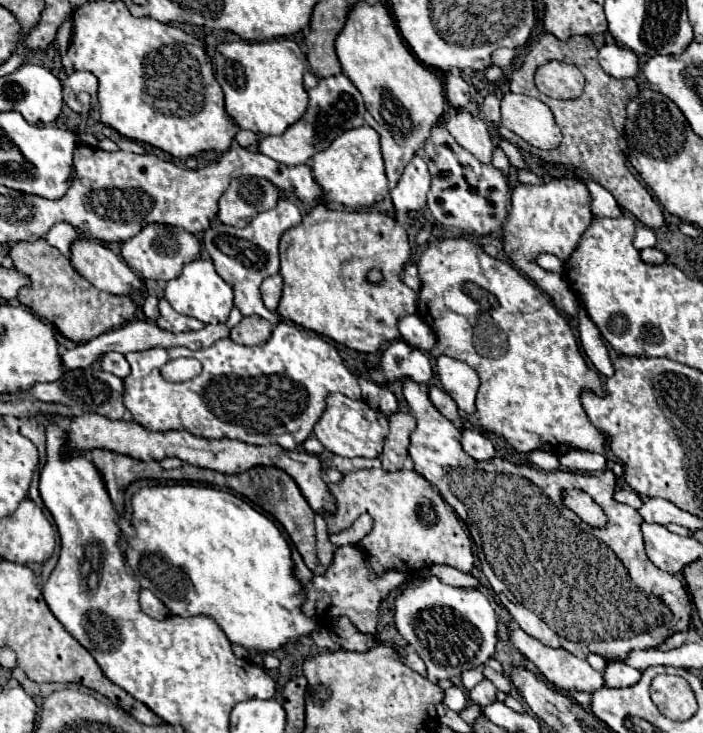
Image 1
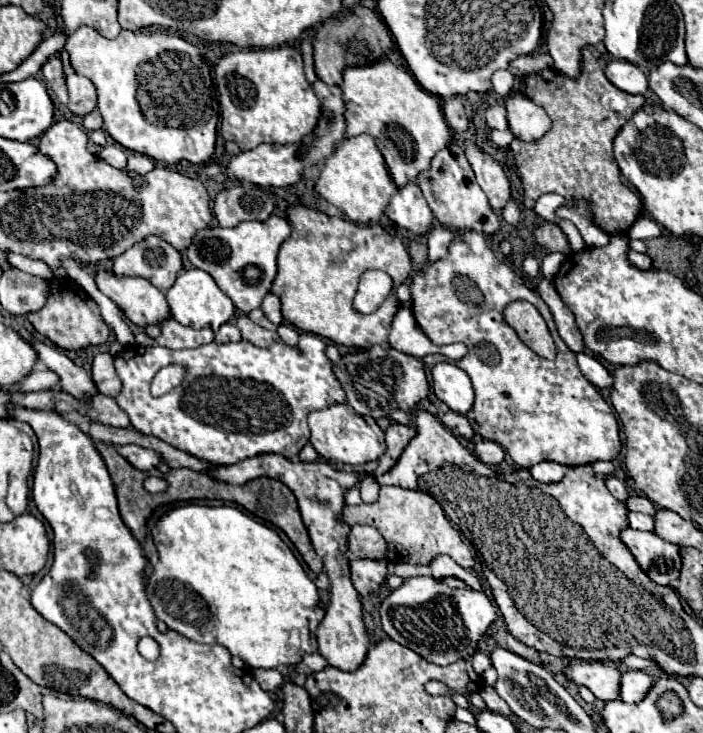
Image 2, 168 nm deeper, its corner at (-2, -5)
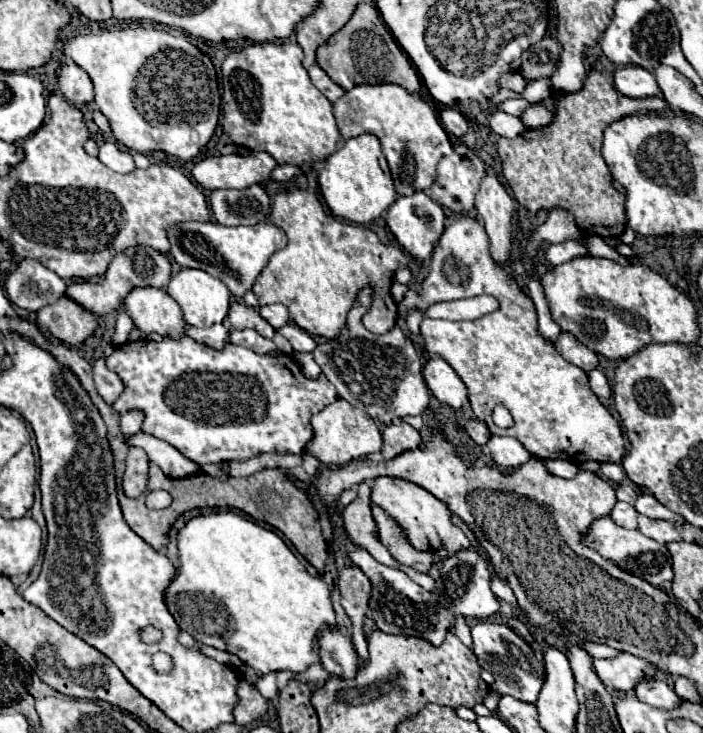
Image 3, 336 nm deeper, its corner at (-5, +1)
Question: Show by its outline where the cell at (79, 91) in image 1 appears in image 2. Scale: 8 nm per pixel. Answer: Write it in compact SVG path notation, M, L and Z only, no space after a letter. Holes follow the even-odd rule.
M69 74L65 78L65 82L67 82L67 90L69 90L69 104L67 106L73 114L85 116L91 110L95 110L97 90L89 78L79 76L79 74Z

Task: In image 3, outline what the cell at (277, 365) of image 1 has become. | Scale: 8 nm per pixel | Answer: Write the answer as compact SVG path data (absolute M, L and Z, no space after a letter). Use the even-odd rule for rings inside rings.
M166 336L162 342L136 340L116 346L112 356L106 358L106 366L124 382L124 392L112 408L118 414L132 408L142 410L144 432L166 440L200 466L244 460L262 452L302 454L314 434L310 416L338 398L334 384L324 374L308 378L300 364L286 354L258 354L252 348L236 346L232 342L226 342L222 350L216 350L188 336L178 340Z

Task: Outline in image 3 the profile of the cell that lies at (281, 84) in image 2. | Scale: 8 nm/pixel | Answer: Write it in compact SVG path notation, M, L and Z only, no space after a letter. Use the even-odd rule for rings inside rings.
M262 42L232 52L222 62L222 128L230 140L250 150L270 152L278 164L298 164L304 172L312 162L326 160L342 142L332 114L332 102L312 84L302 66L302 48L296 42Z

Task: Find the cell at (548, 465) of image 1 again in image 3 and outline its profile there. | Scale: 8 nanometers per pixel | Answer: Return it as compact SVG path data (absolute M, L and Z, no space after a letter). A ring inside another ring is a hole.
M546 460L544 464L546 464L550 474L560 476L560 478L574 478L578 472L578 466L574 462L568 462L568 460Z

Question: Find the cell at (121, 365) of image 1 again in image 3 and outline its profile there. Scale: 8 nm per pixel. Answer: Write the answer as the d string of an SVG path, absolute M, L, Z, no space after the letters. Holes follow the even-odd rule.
M108 344L108 346L102 350L102 354L94 360L94 366L92 366L92 368L94 368L96 390L98 390L98 394L104 398L106 404L114 404L114 402L118 400L118 396L122 394L122 388L124 388L120 376L118 376L116 372L108 370L108 366L106 366L106 358L110 356L110 352L114 352L114 346L112 346L112 344Z

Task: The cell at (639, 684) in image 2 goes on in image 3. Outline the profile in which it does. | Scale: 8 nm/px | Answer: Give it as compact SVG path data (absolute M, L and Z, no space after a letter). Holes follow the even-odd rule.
M656 678L640 680L634 686L634 694L640 702L646 702L656 708L676 708L680 700L664 680L656 680Z

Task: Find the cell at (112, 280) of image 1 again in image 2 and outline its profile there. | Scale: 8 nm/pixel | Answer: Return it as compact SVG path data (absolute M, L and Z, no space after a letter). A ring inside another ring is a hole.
M99 270L95 282L135 326L161 324L171 318L165 296L145 278L117 278L113 272Z

